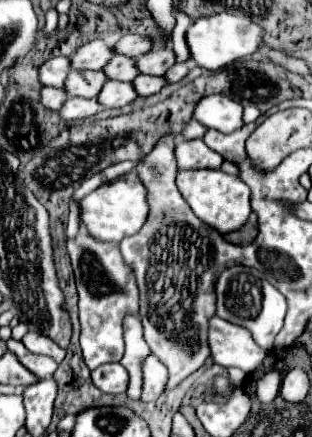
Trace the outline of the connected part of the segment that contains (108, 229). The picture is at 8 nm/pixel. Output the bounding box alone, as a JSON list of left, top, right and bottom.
[82,171,150,243]

